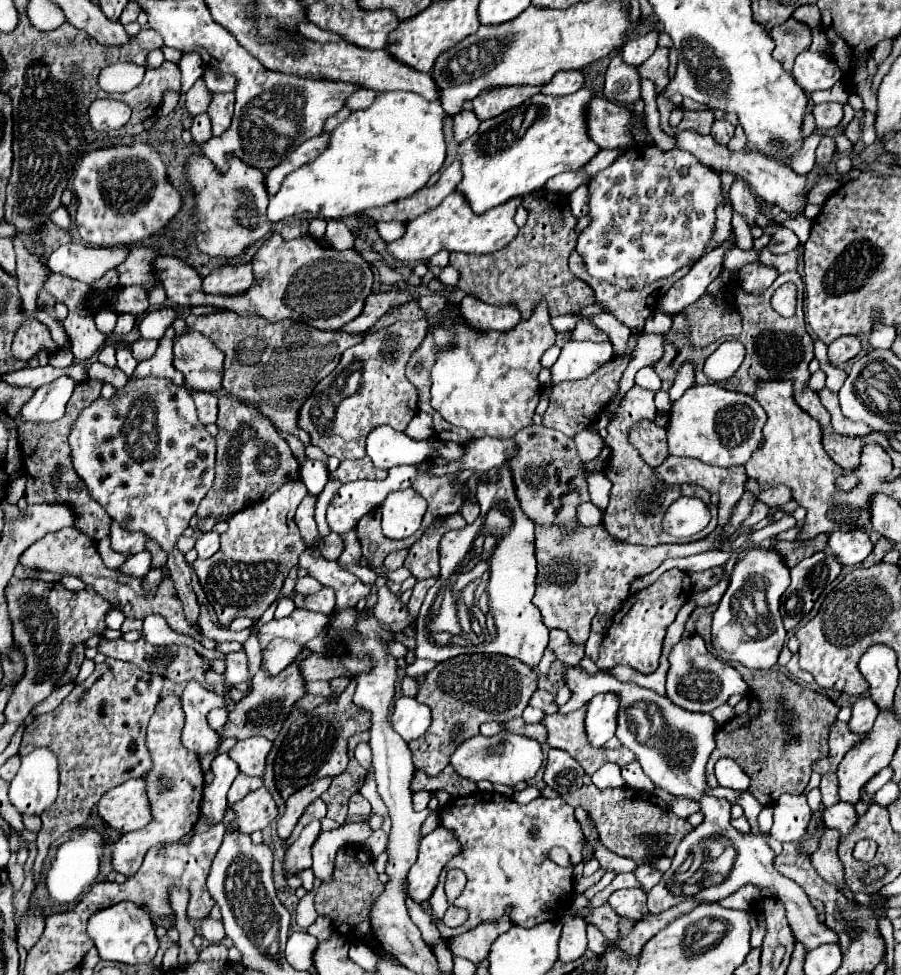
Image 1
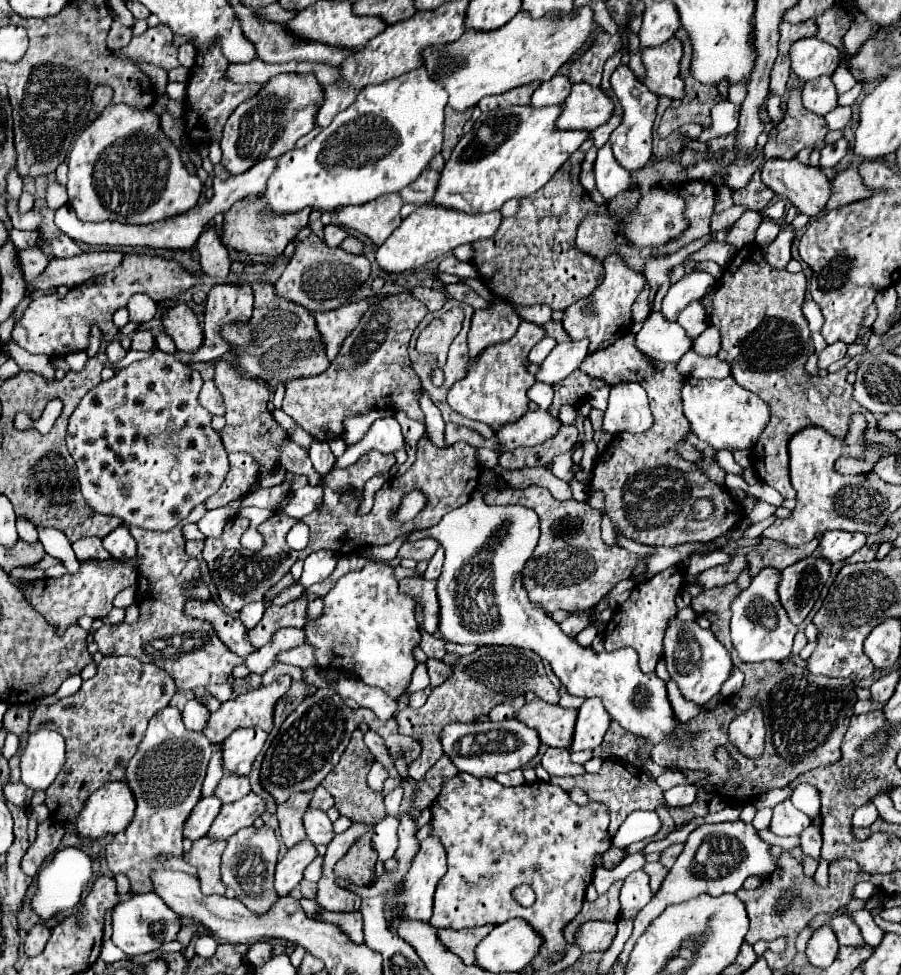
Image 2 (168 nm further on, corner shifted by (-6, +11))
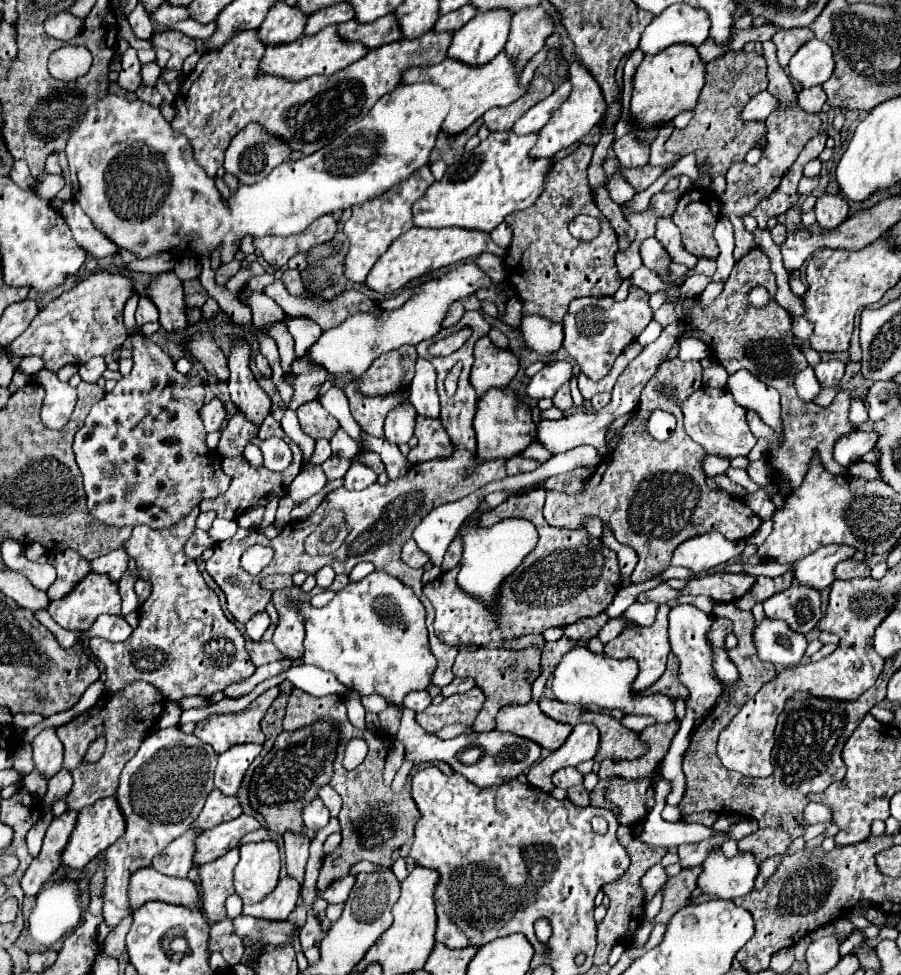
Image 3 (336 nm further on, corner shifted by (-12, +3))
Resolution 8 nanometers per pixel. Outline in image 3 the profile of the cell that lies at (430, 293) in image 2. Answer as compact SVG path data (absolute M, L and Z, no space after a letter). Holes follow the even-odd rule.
M454 302L454 304L450 306L450 310L448 310L448 316L442 320L442 328L454 326L454 324L462 318L462 314L464 314L464 306L462 306L460 302Z

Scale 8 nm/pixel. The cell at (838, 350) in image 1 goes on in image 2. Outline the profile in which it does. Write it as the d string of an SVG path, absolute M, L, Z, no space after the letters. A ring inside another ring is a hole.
M834 342L834 344L826 346L826 348L818 354L818 368L820 368L820 370L826 370L832 362L844 358L846 350L848 350L848 346L846 346L844 342Z

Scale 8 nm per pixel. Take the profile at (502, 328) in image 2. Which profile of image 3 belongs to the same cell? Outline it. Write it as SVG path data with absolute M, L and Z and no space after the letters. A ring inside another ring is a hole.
M482 336L474 346L474 366L470 382L476 394L482 396L488 388L506 388L518 372L518 358L510 348L498 348L488 336Z

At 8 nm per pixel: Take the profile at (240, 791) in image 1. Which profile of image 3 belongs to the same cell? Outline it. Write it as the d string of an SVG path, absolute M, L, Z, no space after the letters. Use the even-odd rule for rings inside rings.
M212 790L200 816L196 818L196 824L192 826L208 830L220 822L238 818L240 814L242 814L242 804L238 802L236 796L224 796L220 790Z

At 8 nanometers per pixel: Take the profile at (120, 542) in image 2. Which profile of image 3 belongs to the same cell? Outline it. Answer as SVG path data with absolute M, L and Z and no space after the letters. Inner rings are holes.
M116 548L96 560L92 560L92 570L100 574L110 574L112 580L120 580L122 574L128 570L128 552L124 548Z

